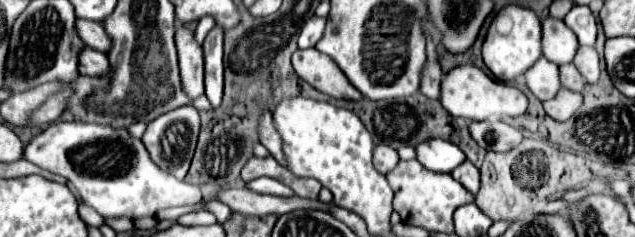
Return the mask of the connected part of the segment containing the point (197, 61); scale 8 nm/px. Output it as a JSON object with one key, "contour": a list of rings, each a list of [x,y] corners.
{"contour":[[[186,26],[176,30],[176,48],[180,60],[180,76],[182,88],[186,88],[188,96],[194,100],[204,94],[204,56],[202,46],[194,40],[194,32]]]}

